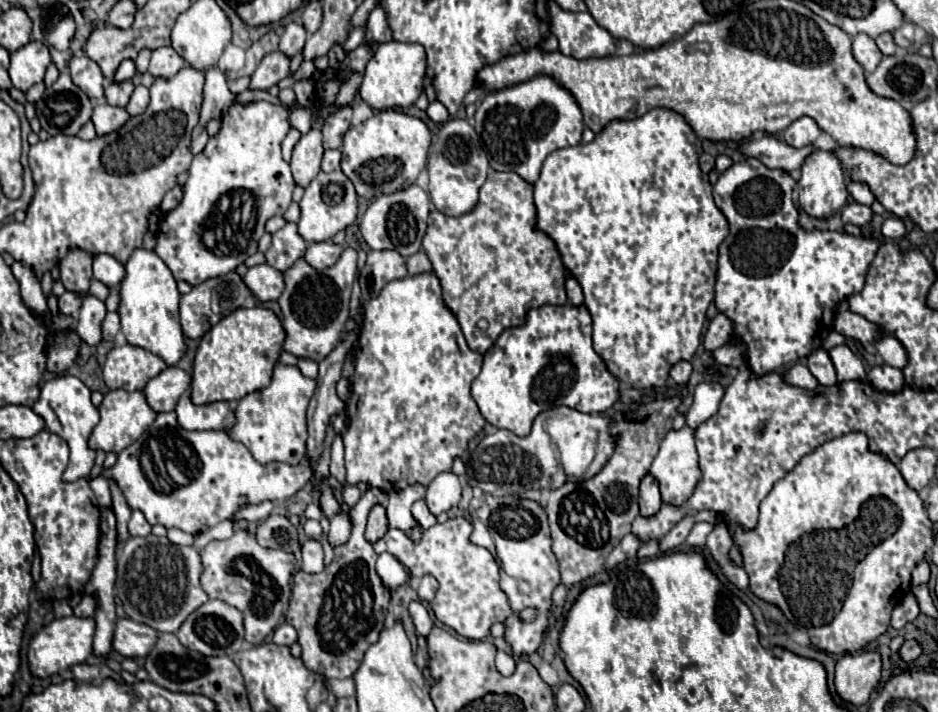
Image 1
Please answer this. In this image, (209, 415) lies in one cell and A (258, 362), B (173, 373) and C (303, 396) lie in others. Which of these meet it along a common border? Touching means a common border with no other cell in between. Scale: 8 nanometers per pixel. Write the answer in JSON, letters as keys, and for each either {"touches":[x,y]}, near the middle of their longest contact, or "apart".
{"A":{"touches":[206,403]},"B":{"touches":[178,399]},"C":{"touches":[234,417]}}

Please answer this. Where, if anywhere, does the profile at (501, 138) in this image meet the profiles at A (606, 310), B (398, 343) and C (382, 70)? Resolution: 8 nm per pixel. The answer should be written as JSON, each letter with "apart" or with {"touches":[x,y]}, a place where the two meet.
{"A":{"touches":[551,153]},"B":"apart","C":"apart"}

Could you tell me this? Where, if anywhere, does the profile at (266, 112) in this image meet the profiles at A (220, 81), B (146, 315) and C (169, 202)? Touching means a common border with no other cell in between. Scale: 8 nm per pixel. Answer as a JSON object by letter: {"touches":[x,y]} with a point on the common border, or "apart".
{"A":{"touches":[228,109]},"B":{"touches":[166,265]},"C":{"touches":[178,202]}}

